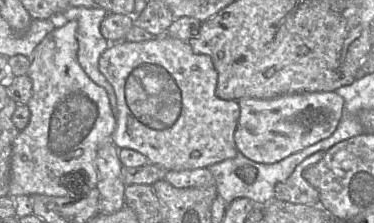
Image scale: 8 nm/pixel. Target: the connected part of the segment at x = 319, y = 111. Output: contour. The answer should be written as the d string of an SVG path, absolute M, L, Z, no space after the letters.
M335 91L306 92L278 96L272 99L243 98L238 100L240 116L234 133L238 153L257 163L272 164L328 138L344 115L344 99Z

